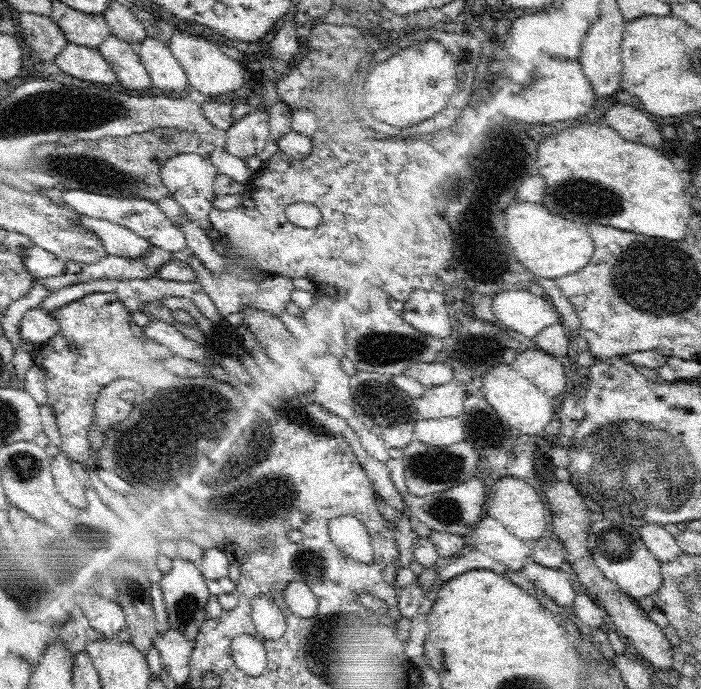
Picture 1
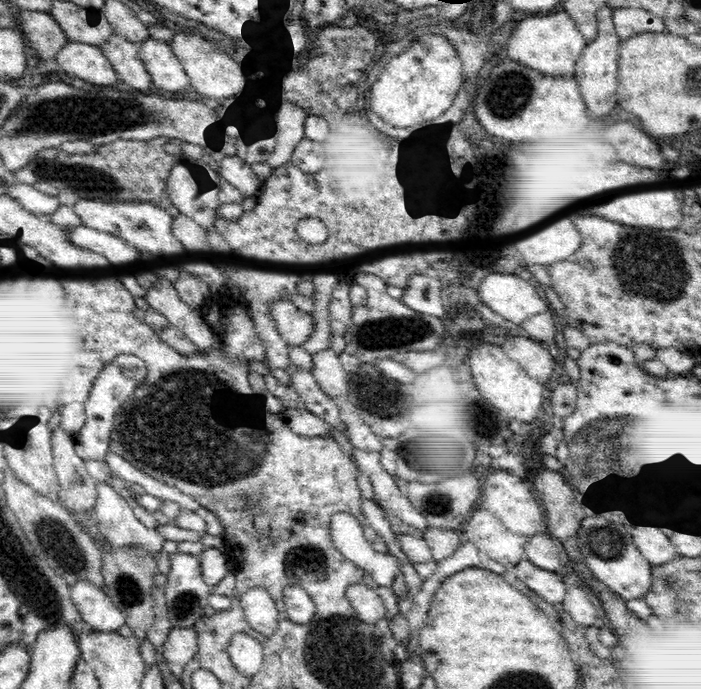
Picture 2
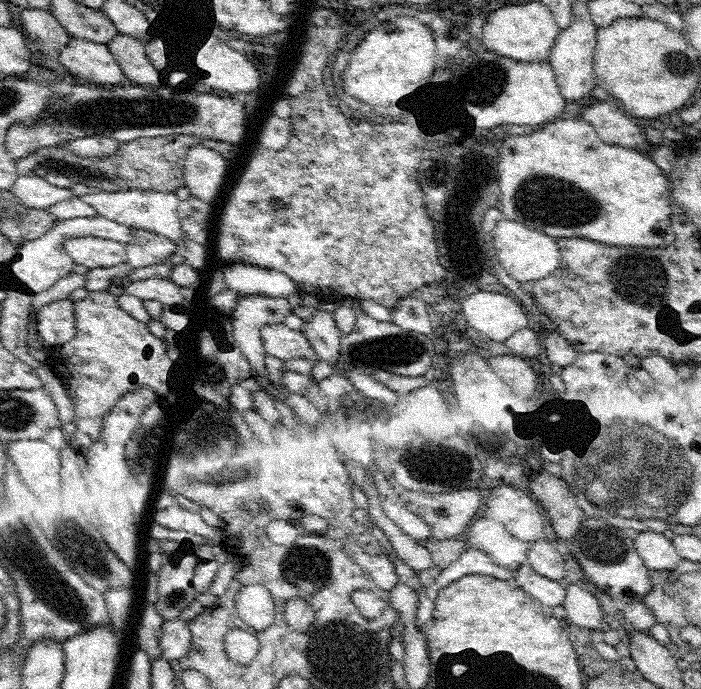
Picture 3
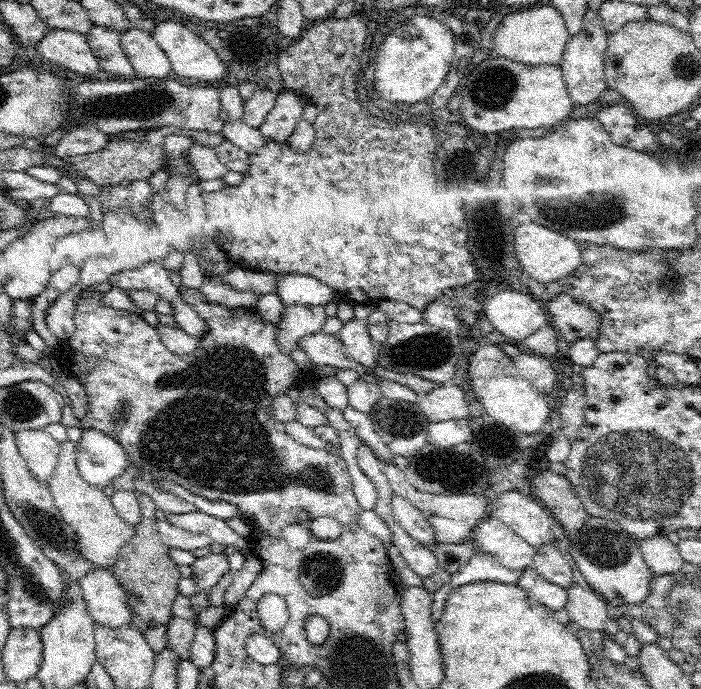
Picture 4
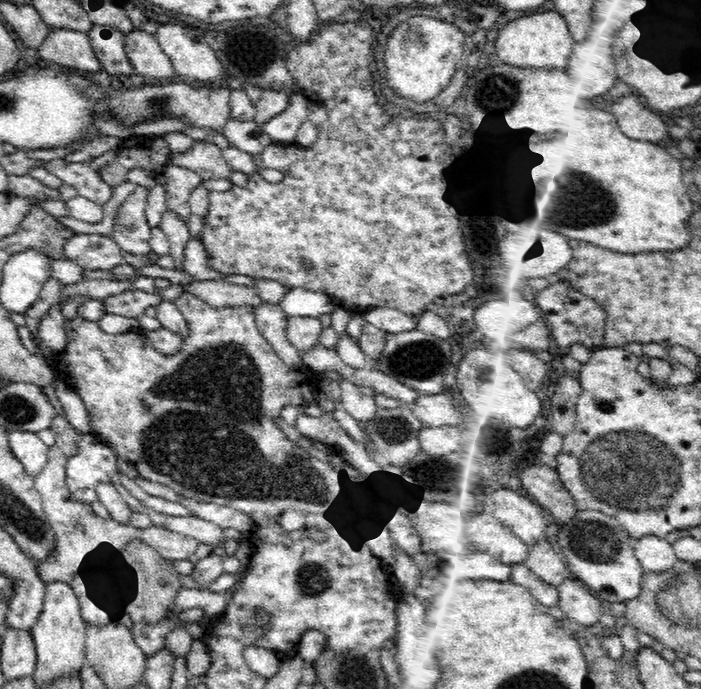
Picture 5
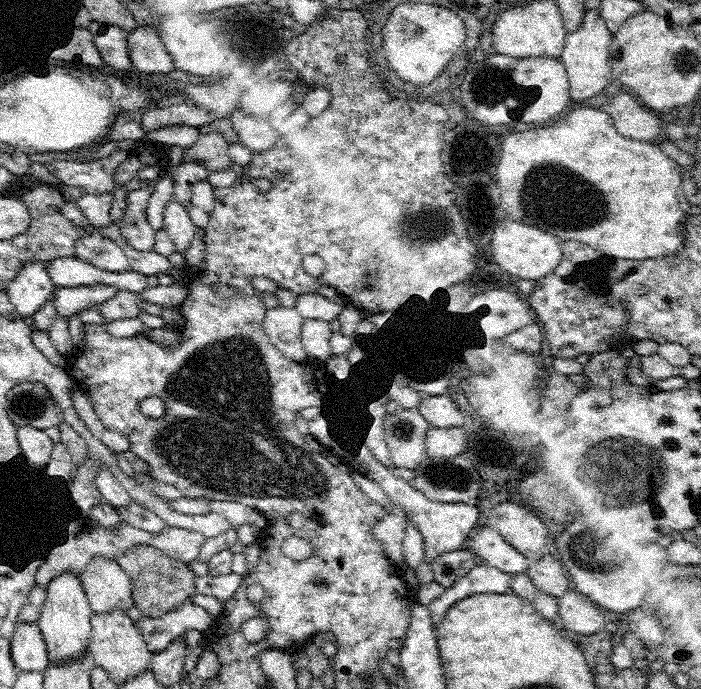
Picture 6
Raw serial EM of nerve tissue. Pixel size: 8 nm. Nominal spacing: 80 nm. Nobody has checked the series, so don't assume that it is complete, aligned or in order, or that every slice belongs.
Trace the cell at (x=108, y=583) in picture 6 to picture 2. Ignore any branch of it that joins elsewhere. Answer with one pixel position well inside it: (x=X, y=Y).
(x=95, y=607)

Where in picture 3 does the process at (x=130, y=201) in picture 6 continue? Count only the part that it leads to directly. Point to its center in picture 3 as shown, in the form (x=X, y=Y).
(x=146, y=249)

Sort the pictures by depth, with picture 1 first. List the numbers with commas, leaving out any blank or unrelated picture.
1, 2, 3, 4, 5, 6

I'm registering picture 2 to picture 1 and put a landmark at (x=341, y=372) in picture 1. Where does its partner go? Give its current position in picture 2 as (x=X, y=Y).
(x=334, y=360)

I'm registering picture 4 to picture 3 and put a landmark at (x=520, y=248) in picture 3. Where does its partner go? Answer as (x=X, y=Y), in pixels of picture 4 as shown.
(x=545, y=248)

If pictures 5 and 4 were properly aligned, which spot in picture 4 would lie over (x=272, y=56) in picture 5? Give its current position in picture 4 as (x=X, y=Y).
(x=266, y=52)

